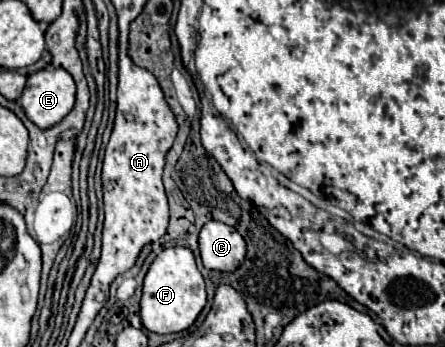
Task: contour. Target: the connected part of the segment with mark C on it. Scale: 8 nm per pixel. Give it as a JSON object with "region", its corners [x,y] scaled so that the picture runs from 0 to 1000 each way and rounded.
{"region":[[[470,637],[447,677],[447,718],[461,775],[528,781],[551,752],[555,706],[528,654],[497,637]]]}

